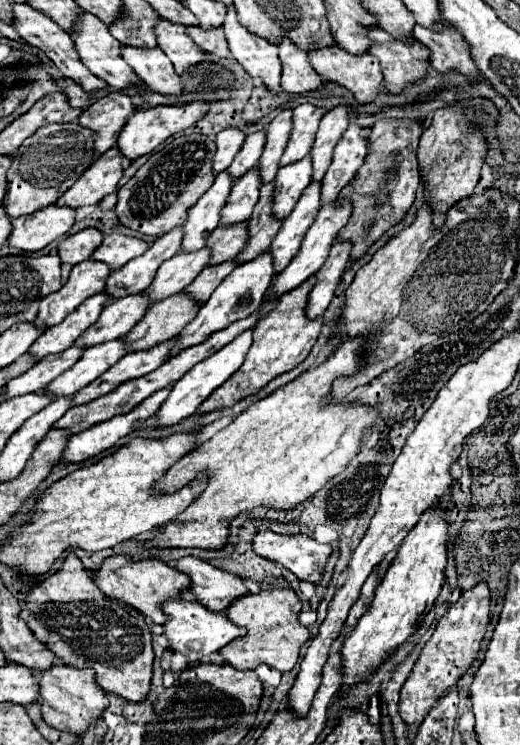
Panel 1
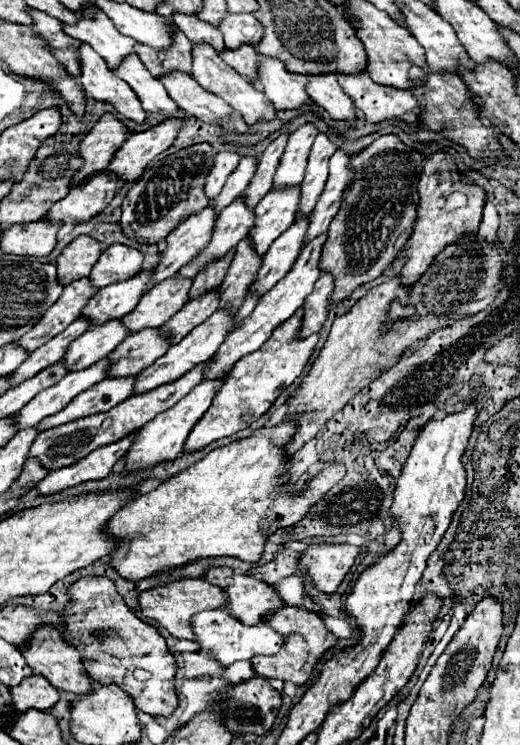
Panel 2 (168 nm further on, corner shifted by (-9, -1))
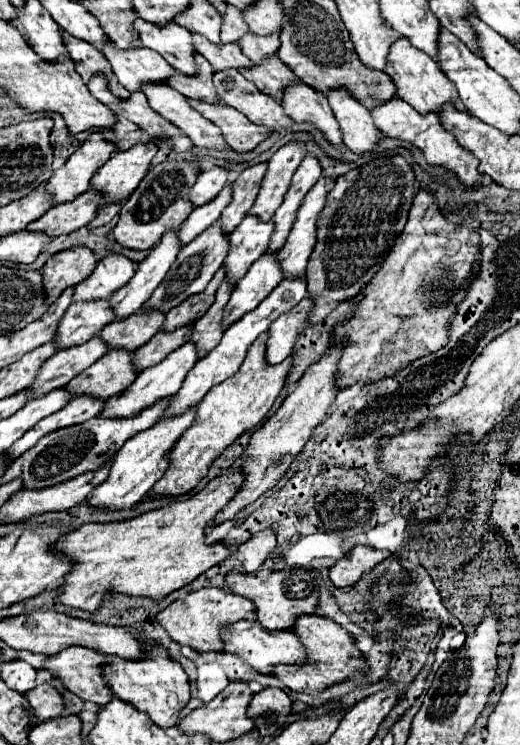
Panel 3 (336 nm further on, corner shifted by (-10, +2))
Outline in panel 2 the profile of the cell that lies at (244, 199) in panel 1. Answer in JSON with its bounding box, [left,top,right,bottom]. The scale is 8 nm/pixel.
[179,198,255,278]

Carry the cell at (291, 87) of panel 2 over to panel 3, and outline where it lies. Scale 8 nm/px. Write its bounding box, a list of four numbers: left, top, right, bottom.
[282,83,346,151]

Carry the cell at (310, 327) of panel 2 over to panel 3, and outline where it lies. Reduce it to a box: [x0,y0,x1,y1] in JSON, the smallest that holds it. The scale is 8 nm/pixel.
[266,297,312,365]

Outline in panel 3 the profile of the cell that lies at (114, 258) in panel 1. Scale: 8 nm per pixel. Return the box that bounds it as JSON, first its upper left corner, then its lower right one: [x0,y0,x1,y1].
[72,255,136,301]

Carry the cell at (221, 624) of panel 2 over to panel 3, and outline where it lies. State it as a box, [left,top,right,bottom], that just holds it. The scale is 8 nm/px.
[226,621,308,669]

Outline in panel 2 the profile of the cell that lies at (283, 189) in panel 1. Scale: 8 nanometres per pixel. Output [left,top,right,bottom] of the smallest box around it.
[249,184,301,254]

